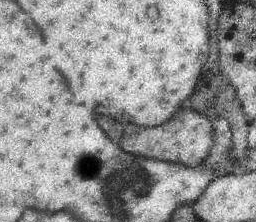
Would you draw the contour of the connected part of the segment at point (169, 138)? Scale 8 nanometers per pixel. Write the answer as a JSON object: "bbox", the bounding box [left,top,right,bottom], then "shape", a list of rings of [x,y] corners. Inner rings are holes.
{"bbox":[121,108,214,168],"shape":[[[182,108],[162,126],[154,128],[127,125],[125,137],[121,137],[121,149],[128,154],[148,160],[182,164],[190,168],[199,167],[209,156],[214,142],[212,119],[193,109]]]}

